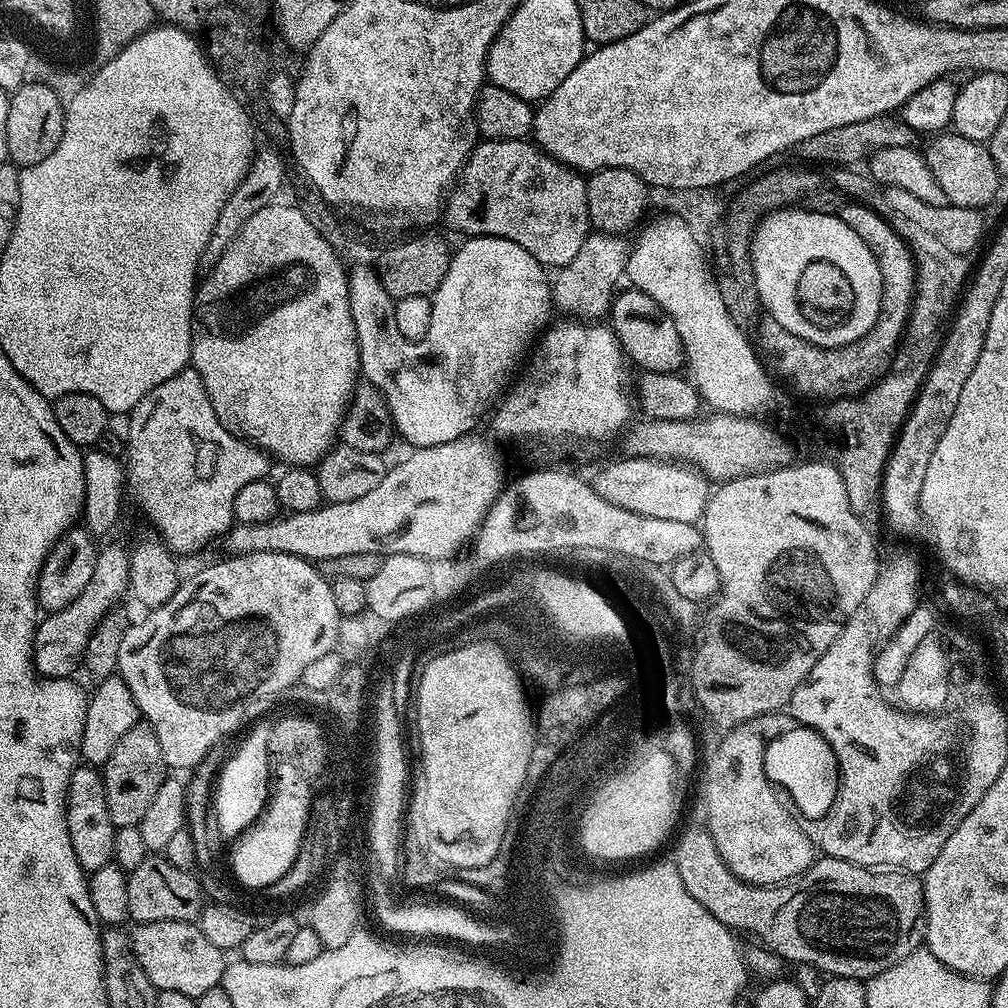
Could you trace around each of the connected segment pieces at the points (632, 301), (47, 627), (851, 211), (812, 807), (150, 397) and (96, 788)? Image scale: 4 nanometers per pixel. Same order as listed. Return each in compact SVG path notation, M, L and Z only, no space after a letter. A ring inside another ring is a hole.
M631 286L625 289L625 292L620 290L613 295L610 309L610 327L625 355L644 372L679 373L686 361L678 326L674 326L670 314L666 314L650 294Z
M101 547L96 554L94 575L86 582L86 590L70 602L70 606L62 606L62 610L47 613L37 623L36 637L32 643L32 662L37 673L44 678L68 678L75 668L81 667L86 642L101 617L111 609L111 604L118 596L127 593L128 587L128 555L123 548Z
M861 202L841 203L838 215L850 230L856 232L857 240L866 242L866 246L874 254L878 262L878 270L882 274L882 306L878 322L860 339L860 348L856 352L848 352L848 376L856 376L860 368L872 368L880 356L888 356L888 348L892 348L892 340L902 340L908 326L908 315L912 312L912 299L916 297L916 261L909 241L904 240L899 231L888 223L875 209Z
M797 726L769 741L764 750L764 769L773 785L779 786L786 794L788 791L801 812L799 815L807 821L815 822L824 817L836 800L839 764L824 736L812 728Z
M189 366L174 374L162 386L154 386L138 406L134 406L128 420L128 460L126 472L130 484L136 487L145 512L159 529L159 535L168 548L177 553L190 552L212 539L218 532L227 533L233 527L232 507L238 490L246 482L265 479L269 474L269 453L255 444L233 434L218 422L214 406L202 386L202 378Z
M78 766L70 774L68 793L64 799L64 817L66 818L66 830L70 834L70 846L74 850L74 858L78 858L85 873L97 872L102 870L102 866L113 863L112 851L114 850L114 834L117 828L110 822L110 810L106 806L104 777L95 767Z

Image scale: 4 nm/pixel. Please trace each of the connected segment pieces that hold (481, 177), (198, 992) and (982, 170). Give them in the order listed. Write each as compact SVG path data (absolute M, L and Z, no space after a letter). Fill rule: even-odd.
M527 139L484 140L468 155L458 183L447 197L448 224L465 237L497 236L518 242L545 269L559 270L578 254L590 235L587 185L576 169L561 164Z
M150 922L136 924L130 935L132 948L142 969L157 990L178 990L193 998L206 994L223 981L226 967L225 949L214 946L195 923ZM134 929L134 930L133 930Z
M944 134L933 140L936 141L932 144L932 153L927 153L926 159L934 178L938 178L938 186L946 190L948 202L963 208L977 210L988 208L997 199L996 191L1002 183L1000 171L996 168L991 151L981 141L955 134Z

